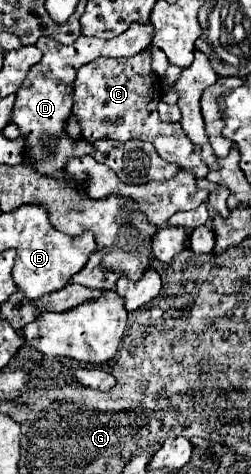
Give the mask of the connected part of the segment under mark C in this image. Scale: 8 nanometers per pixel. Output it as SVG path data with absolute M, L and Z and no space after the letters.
M147 51L133 57L93 59L77 71L73 89L73 115L81 125L83 139L89 143L99 139L151 141L161 159L177 163L185 171L193 171L197 179L207 175L209 167L203 163L199 147L195 147L195 143L183 135L183 127L159 119L157 103L161 95L161 81L151 69L151 55Z

